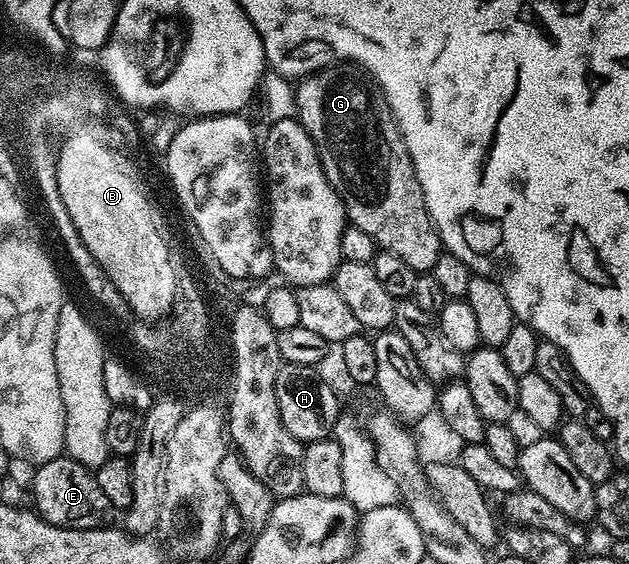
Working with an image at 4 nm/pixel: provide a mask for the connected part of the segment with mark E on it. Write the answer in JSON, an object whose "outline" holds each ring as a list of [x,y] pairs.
{"outline":[[[60,455],[57,459],[38,466],[34,473],[35,478],[29,481],[29,497],[34,512],[50,525],[66,529],[101,529],[108,524],[107,516],[112,516],[113,510],[92,470],[86,469],[72,457]]]}

